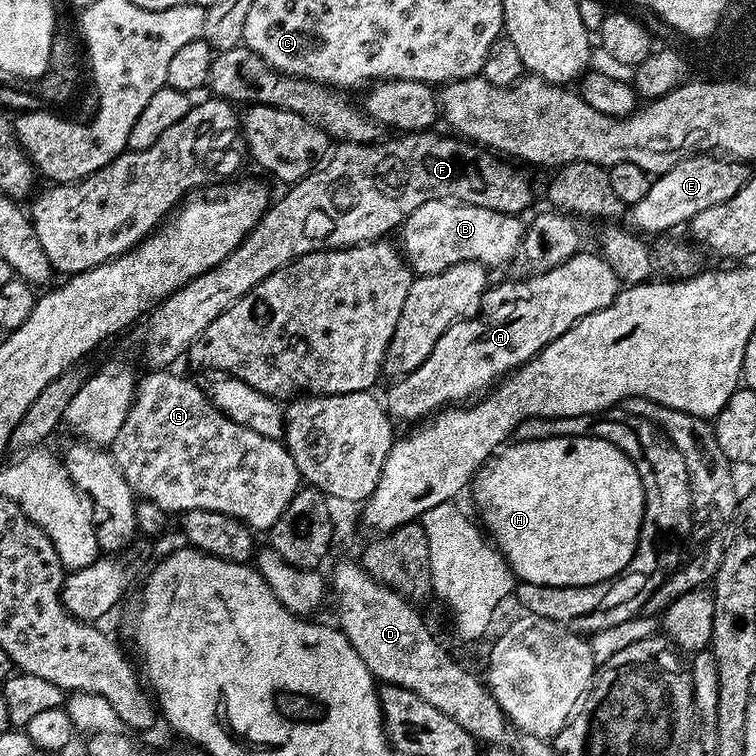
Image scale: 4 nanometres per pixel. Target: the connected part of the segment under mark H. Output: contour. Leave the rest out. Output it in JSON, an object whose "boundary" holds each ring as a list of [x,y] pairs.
{"boundary":[[[555,436],[545,440],[527,440],[521,444],[509,443],[507,446],[501,447],[478,469],[472,478],[471,492],[472,500],[476,503],[477,510],[480,511],[481,521],[479,520],[479,523],[486,529],[491,543],[503,554],[504,561],[511,568],[513,577],[517,581],[538,582],[542,586],[586,586],[587,584],[605,583],[615,578],[628,565],[640,537],[640,523],[644,513],[644,491],[642,482],[638,478],[638,470],[634,470],[630,458],[626,454],[622,454],[622,450],[618,450],[618,446],[614,446],[602,438]]]}

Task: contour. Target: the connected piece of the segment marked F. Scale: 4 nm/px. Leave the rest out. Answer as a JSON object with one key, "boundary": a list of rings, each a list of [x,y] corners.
{"boundary":[[[425,130],[392,134],[377,140],[375,144],[337,143],[327,159],[309,176],[295,181],[289,187],[292,189],[281,200],[273,199],[269,203],[268,209],[262,214],[251,234],[222,263],[211,268],[206,274],[194,278],[189,284],[183,284],[179,290],[170,293],[147,313],[148,325],[144,328],[144,336],[136,331],[131,333],[134,347],[140,348],[144,344],[144,360],[149,364],[147,367],[152,370],[171,369],[172,363],[187,353],[194,338],[198,338],[198,334],[202,334],[202,330],[206,330],[206,326],[210,326],[210,322],[214,322],[218,314],[230,310],[230,306],[234,306],[238,298],[254,290],[258,282],[270,278],[270,274],[274,274],[291,260],[297,260],[298,257],[311,252],[353,248],[355,244],[383,240],[389,234],[395,233],[404,220],[414,214],[418,206],[422,206],[422,202],[454,200],[461,204],[482,206],[486,210],[498,210],[511,216],[524,214],[532,204],[532,184],[528,181],[527,174],[519,172],[515,163],[501,158],[495,151],[467,139],[452,136],[439,136],[436,130]]]}

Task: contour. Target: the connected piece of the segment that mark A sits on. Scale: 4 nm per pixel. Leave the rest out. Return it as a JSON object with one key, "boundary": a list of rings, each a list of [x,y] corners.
{"boundary":[[[575,252],[558,266],[546,272],[529,275],[529,280],[504,280],[501,284],[493,283],[484,293],[484,303],[480,311],[470,319],[459,320],[454,326],[450,326],[450,330],[446,330],[446,334],[442,334],[442,338],[434,342],[430,358],[426,358],[426,362],[422,362],[418,370],[399,377],[393,383],[396,385],[389,390],[388,400],[386,399],[389,417],[396,422],[419,422],[439,409],[460,406],[487,393],[508,373],[522,367],[527,360],[533,360],[547,344],[554,342],[554,338],[566,334],[566,330],[574,327],[579,320],[610,306],[622,285],[614,270],[605,262],[603,255],[593,252]]]}

